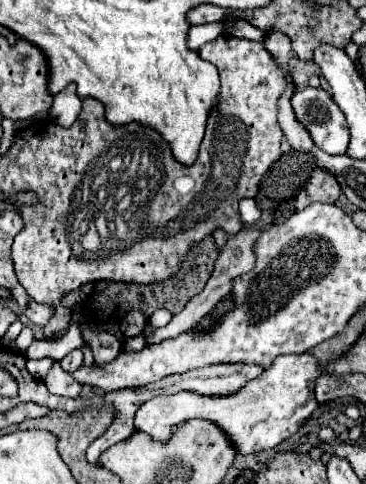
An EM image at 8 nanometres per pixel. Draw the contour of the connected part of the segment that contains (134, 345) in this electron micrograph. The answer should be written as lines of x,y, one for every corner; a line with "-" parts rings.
144,334
124,339
123,348
127,352
139,352
145,348

